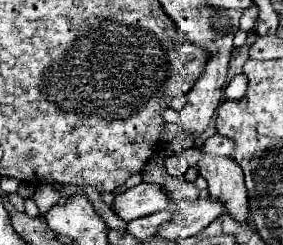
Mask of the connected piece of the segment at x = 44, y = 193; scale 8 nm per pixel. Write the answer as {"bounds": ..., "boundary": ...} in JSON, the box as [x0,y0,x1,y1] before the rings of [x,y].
{"bounds":[34,185,60,215],"boundary":[[[40,185],[38,189],[36,189],[36,193],[34,193],[34,203],[38,205],[38,209],[40,209],[40,213],[44,215],[52,205],[56,205],[58,201],[60,201],[60,195],[52,189],[52,185]]]}

